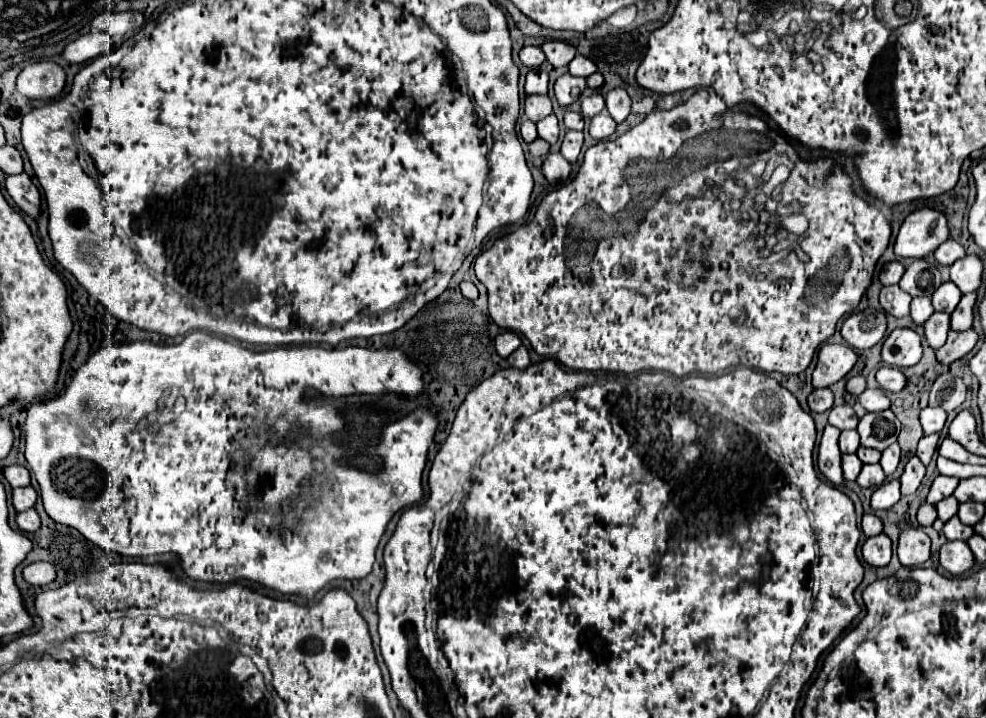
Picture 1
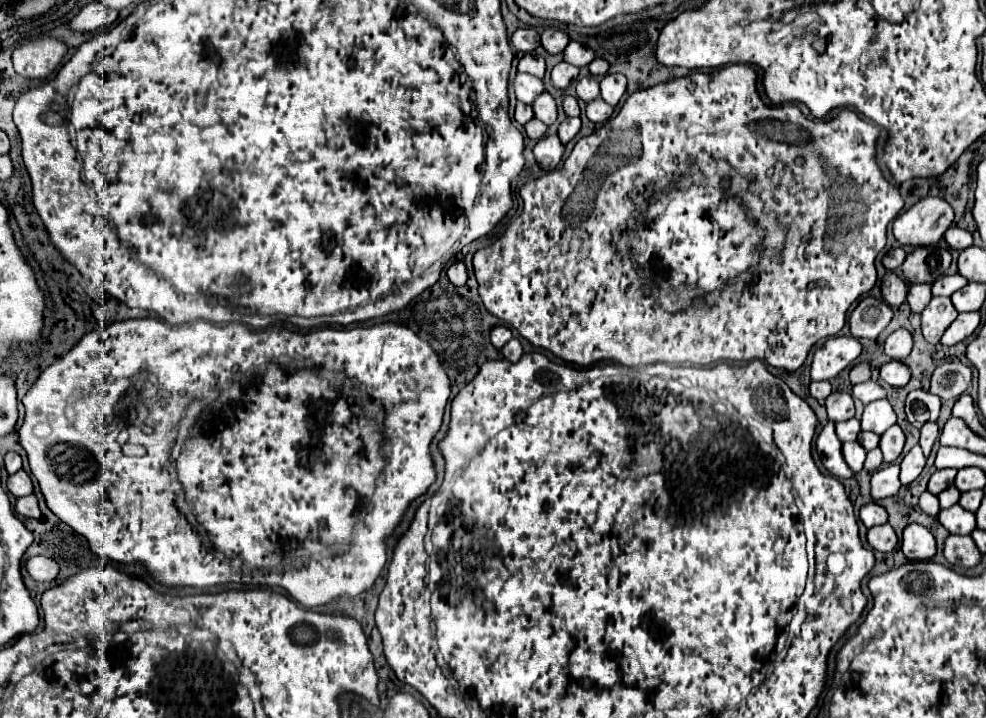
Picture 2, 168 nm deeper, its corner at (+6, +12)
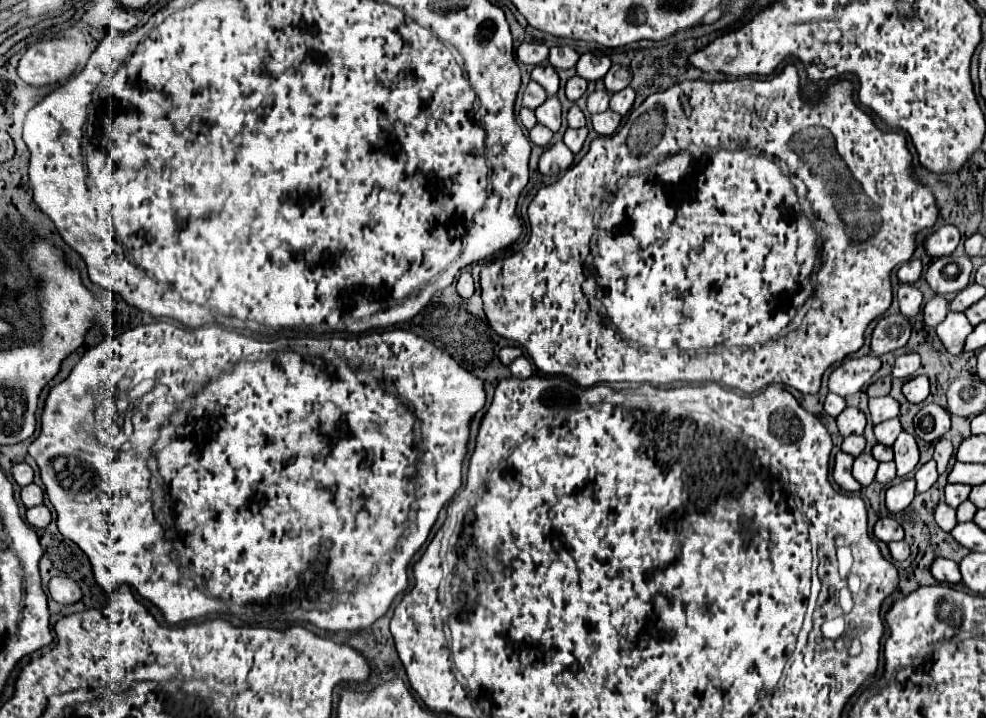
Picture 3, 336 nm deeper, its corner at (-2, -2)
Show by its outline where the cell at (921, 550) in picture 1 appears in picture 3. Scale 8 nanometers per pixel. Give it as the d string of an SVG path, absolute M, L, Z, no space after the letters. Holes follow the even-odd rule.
M935 557L929 565L931 575L939 581L939 583L961 583L961 575L959 575L959 565L951 559L945 557Z

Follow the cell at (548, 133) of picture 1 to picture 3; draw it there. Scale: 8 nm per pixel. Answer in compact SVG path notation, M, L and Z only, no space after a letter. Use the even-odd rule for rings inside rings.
M549 97L541 107L535 109L537 121L545 127L549 127L553 133L561 127L561 103L557 97Z

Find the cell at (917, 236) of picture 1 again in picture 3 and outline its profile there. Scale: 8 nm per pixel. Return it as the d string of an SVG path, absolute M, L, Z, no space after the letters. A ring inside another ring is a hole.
M941 225L937 227L933 233L929 233L925 237L925 253L929 257L945 257L945 255L951 255L959 243L959 229L953 227L953 225Z

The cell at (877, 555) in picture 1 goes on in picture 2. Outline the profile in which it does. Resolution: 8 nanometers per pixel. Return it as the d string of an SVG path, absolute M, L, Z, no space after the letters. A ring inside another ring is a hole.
M889 523L871 527L867 533L867 539L875 551L893 551L897 545L897 535Z

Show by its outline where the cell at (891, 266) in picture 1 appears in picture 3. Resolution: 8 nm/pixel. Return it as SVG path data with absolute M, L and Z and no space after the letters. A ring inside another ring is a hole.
M911 259L911 261L903 263L897 269L897 277L903 283L915 283L921 277L921 273L923 273L923 267L921 267L921 261L919 259Z

